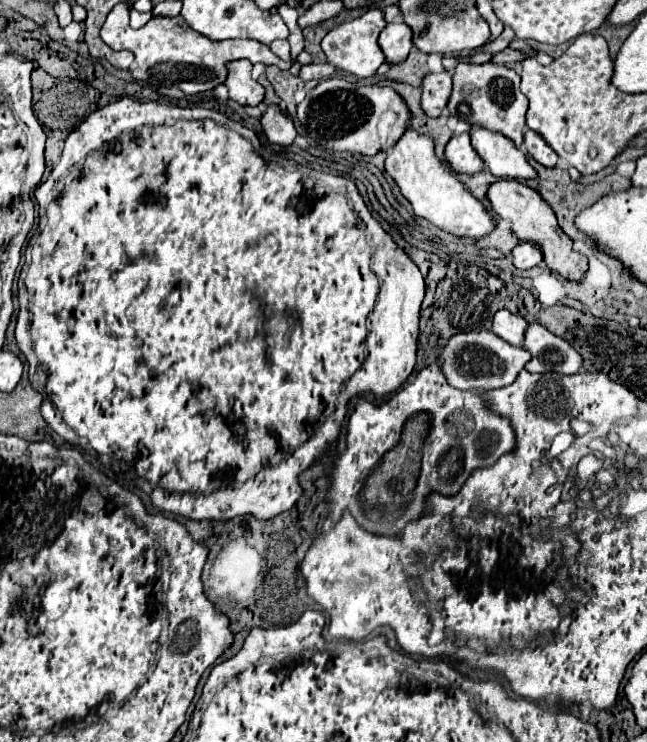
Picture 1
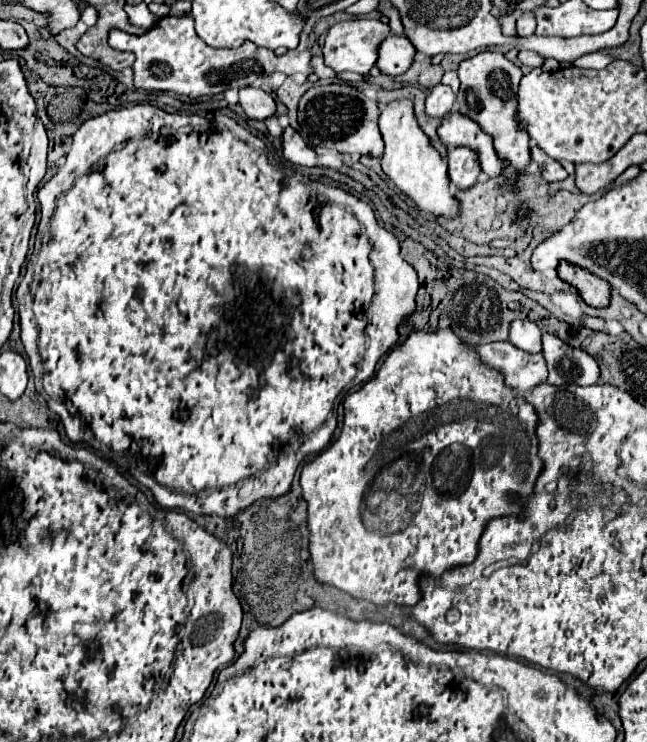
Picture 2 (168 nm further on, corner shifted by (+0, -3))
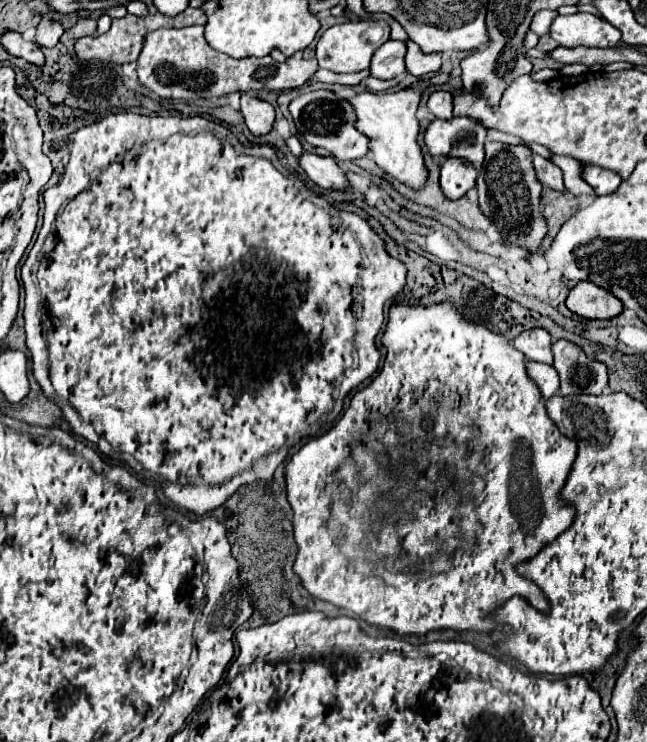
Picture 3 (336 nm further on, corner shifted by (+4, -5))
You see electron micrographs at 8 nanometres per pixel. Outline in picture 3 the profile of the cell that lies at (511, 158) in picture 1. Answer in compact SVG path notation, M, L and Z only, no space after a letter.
M470 118L434 120L422 132L422 150L430 156L454 156L468 160L474 166L484 162L486 128Z

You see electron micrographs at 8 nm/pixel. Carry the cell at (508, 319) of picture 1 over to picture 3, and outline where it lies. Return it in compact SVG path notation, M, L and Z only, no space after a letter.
M534 328L534 330L526 330L522 332L512 344L518 352L522 352L528 360L534 362L544 362L544 364L552 364L552 336L542 330L542 328Z

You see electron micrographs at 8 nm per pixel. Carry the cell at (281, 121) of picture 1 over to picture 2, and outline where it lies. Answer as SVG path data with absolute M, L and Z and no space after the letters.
M292 126L284 128L282 148L284 148L284 158L292 164L298 164L298 166L316 166L318 164L314 150L306 146L306 142L300 138L300 134Z

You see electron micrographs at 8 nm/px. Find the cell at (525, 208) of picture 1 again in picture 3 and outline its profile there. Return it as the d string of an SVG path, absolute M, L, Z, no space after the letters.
M592 282L576 284L568 294L566 306L586 320L612 320L624 310L624 304L614 294Z

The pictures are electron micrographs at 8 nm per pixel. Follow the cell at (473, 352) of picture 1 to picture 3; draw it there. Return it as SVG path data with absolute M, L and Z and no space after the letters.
M528 362L528 374L538 384L544 400L550 400L560 390L560 378L552 366L540 362Z

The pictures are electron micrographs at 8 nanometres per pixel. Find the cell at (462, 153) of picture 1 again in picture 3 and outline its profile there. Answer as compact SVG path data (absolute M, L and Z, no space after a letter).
M446 158L440 168L440 188L448 200L462 198L476 184L476 170L460 158Z

